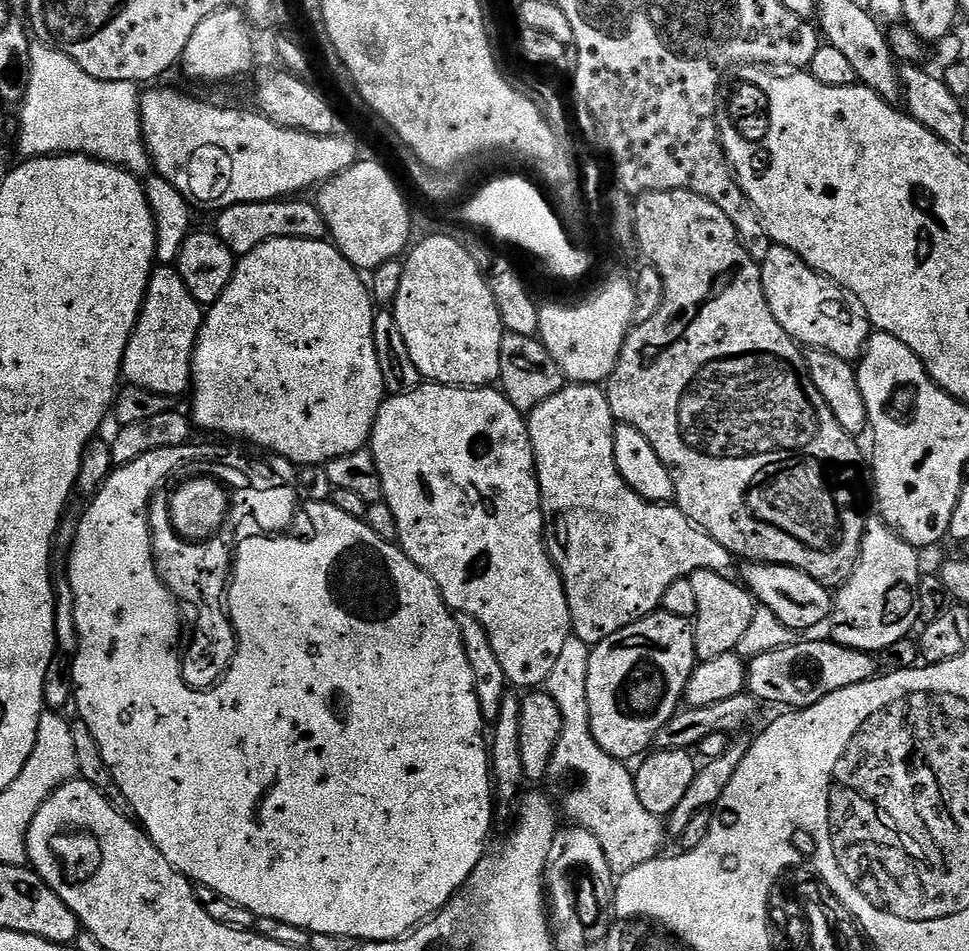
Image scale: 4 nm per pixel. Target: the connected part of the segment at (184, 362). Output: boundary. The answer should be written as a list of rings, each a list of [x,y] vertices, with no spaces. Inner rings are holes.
[[[157,267],[148,283],[140,317],[124,351],[123,379],[131,387],[145,388],[156,396],[183,397],[183,392],[185,395],[192,387],[192,355],[196,349],[196,339],[200,328],[204,325],[204,313],[205,309],[191,296],[186,282],[183,281],[175,267]]]

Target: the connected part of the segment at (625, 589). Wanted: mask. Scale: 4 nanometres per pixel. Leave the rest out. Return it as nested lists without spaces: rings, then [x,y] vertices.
[[[569,383],[561,388],[558,394],[554,394],[554,398],[546,398],[546,402],[542,402],[542,406],[527,413],[526,423],[528,437],[532,443],[532,453],[536,459],[536,477],[540,483],[540,505],[544,511],[548,555],[552,557],[553,564],[560,571],[560,577],[564,580],[566,598],[572,615],[572,630],[574,635],[582,638],[582,642],[586,642],[589,646],[598,645],[606,638],[610,638],[610,634],[618,634],[618,630],[626,630],[626,626],[646,618],[663,605],[666,590],[670,590],[673,582],[689,579],[695,572],[713,572],[727,580],[739,581],[741,579],[741,565],[738,563],[737,557],[733,556],[730,550],[726,550],[726,546],[714,542],[714,538],[710,538],[710,534],[706,534],[696,524],[692,524],[690,518],[686,518],[686,514],[682,514],[682,510],[677,508],[675,503],[655,504],[652,500],[642,498],[622,478],[614,458],[614,434],[618,421],[612,416],[608,394],[603,387],[594,384]]]

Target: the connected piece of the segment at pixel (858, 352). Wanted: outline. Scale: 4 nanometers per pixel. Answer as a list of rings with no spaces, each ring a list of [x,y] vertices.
[[[773,244],[770,254],[759,261],[759,266],[766,302],[774,318],[778,318],[778,326],[782,326],[792,340],[809,349],[821,348],[843,360],[859,361],[874,329],[867,316],[852,313],[851,306],[844,301],[845,293],[836,281],[813,270],[794,254],[794,250],[781,244]]]

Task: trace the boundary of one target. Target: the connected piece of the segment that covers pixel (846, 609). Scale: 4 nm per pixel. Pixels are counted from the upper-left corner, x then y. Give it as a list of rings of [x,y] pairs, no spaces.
[[[869,519],[864,526],[860,557],[851,578],[839,585],[832,602],[831,639],[837,644],[873,654],[905,639],[918,624],[921,553],[907,544],[887,522]]]

